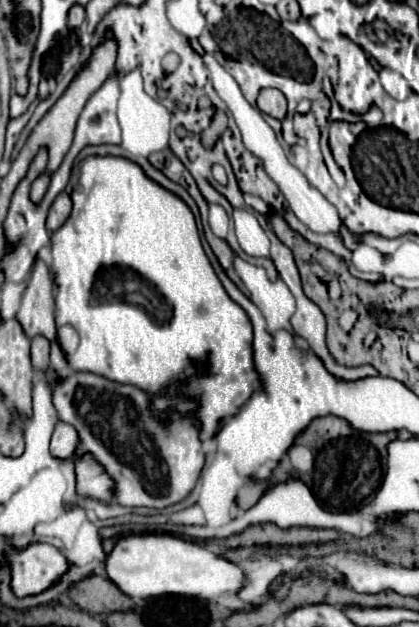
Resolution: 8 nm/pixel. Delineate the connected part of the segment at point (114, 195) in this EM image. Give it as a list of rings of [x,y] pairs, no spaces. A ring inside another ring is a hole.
[[[87,157],[85,163],[83,163],[79,181],[81,181],[81,189],[75,189],[71,193],[73,211],[71,211],[69,219],[65,221],[65,225],[61,229],[57,229],[51,235],[51,251],[53,251],[51,277],[55,281],[55,319],[57,319],[57,327],[71,325],[79,335],[79,347],[71,355],[67,355],[71,369],[73,371],[103,373],[103,377],[107,377],[111,381],[137,385],[145,393],[159,393],[161,389],[171,385],[169,381],[173,381],[173,383],[179,381],[179,391],[181,393],[185,393],[189,397],[199,397],[201,407],[197,411],[197,417],[201,419],[201,425],[203,425],[199,437],[201,437],[201,441],[211,439],[211,435],[217,431],[219,421],[231,417],[243,403],[247,403],[261,389],[259,373],[255,369],[255,363],[251,363],[253,361],[253,347],[251,347],[253,329],[251,329],[251,321],[249,321],[247,313],[235,301],[231,301],[231,297],[227,297],[221,281],[217,279],[217,275],[215,275],[215,271],[213,271],[213,267],[211,267],[211,263],[209,263],[209,259],[207,259],[207,255],[205,255],[205,251],[201,247],[201,239],[199,239],[199,233],[197,233],[195,217],[189,211],[189,207],[177,195],[173,195],[171,191],[167,191],[161,185],[157,185],[155,181],[151,181],[137,163],[133,163],[129,159],[123,159],[123,157]],[[185,315],[203,317],[203,325],[209,325],[209,329],[213,331],[213,337],[211,337],[213,349],[211,349],[211,357],[209,357],[209,369],[207,369],[205,375],[199,375],[197,367],[187,359],[187,353],[183,351],[183,347],[177,347],[175,325],[177,325],[177,321],[183,321]]]

